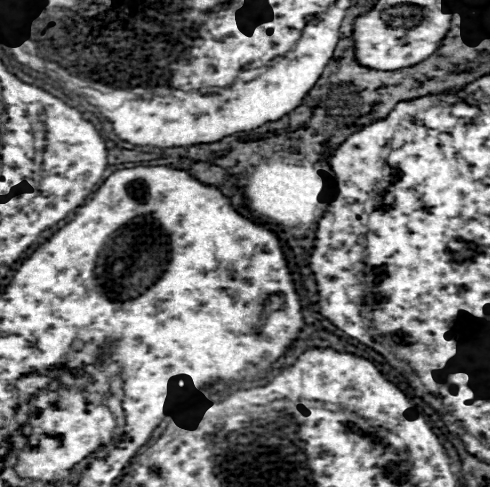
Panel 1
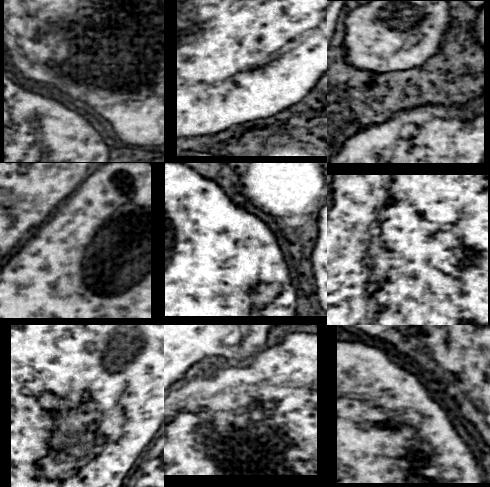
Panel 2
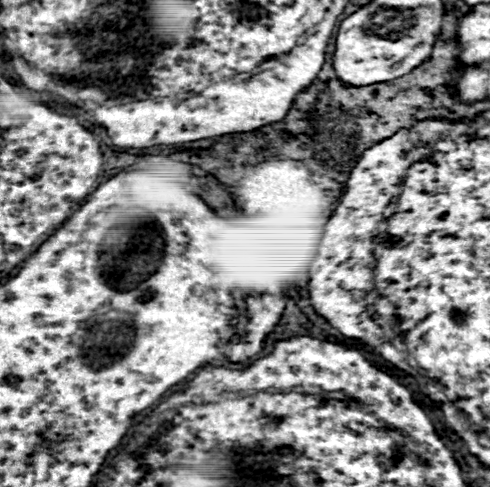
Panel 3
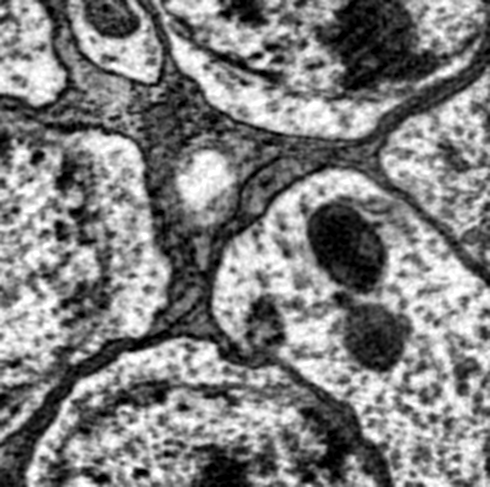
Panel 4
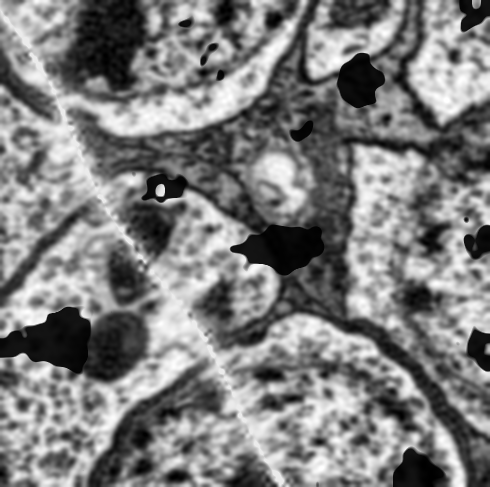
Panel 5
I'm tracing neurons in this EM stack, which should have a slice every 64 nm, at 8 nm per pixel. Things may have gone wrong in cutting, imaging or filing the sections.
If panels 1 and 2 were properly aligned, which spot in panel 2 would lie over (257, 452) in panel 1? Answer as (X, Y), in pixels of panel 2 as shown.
(245, 436)

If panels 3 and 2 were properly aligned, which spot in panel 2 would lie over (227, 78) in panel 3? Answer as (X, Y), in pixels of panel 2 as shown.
(241, 66)

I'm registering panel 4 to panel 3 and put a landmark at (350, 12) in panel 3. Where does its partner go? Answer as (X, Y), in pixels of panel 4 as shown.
(141, 6)

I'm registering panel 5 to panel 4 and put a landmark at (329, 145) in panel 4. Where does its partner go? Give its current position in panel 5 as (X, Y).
(148, 143)

